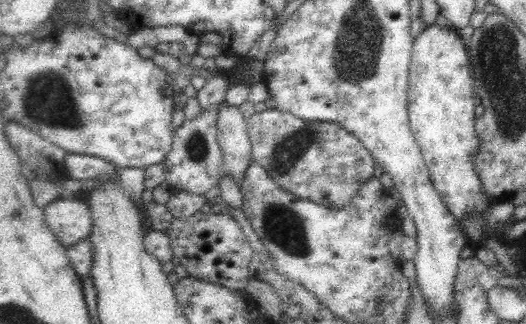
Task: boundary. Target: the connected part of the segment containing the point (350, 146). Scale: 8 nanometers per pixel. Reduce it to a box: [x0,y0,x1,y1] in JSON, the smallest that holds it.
[245,108,379,211]

